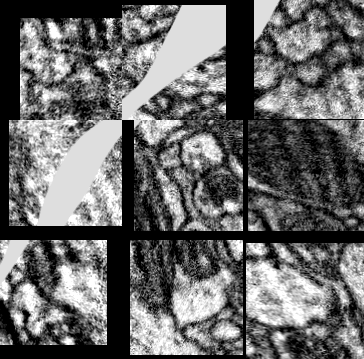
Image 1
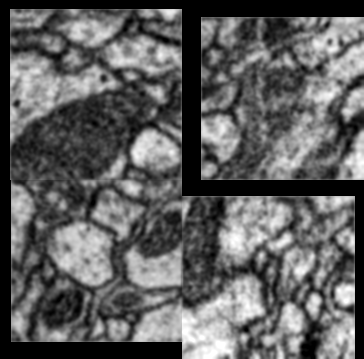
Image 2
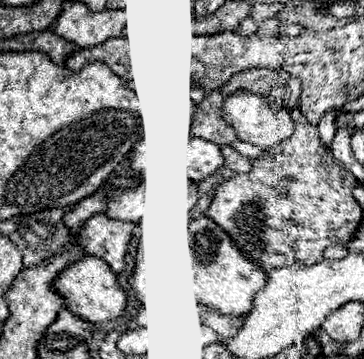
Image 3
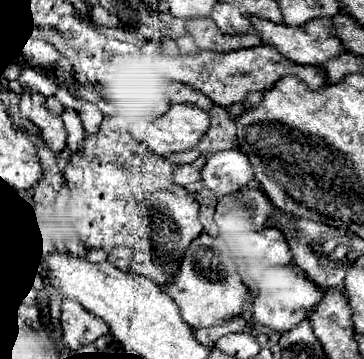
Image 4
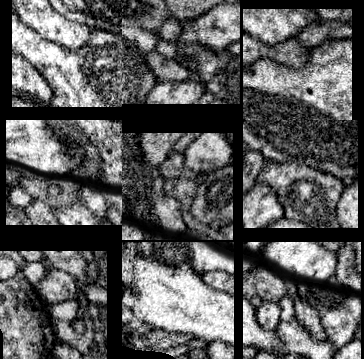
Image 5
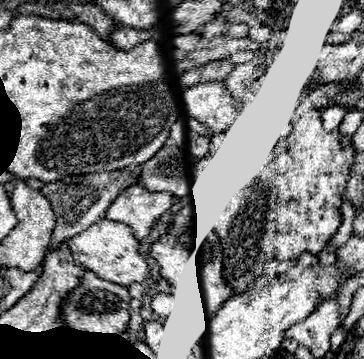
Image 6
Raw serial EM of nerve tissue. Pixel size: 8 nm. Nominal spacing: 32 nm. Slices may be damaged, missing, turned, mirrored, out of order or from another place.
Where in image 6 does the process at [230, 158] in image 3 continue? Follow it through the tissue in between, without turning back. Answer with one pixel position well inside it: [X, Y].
[197, 145]

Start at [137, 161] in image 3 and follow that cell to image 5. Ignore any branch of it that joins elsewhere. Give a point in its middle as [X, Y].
[210, 150]

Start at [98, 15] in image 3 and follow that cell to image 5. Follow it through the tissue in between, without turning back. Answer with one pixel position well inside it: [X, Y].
[269, 22]

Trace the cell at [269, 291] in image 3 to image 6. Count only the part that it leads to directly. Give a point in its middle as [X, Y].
[254, 326]

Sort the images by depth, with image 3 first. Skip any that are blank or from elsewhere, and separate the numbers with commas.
3, 4, 6, 1, 2, 5

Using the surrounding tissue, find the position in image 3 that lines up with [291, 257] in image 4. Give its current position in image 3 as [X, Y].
[77, 244]

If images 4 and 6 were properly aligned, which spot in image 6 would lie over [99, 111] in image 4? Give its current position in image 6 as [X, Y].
[324, 112]

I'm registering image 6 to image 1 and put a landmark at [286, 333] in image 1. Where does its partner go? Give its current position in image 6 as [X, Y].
[115, 288]

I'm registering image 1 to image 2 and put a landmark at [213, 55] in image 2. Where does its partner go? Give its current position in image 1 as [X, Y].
[122, 48]

